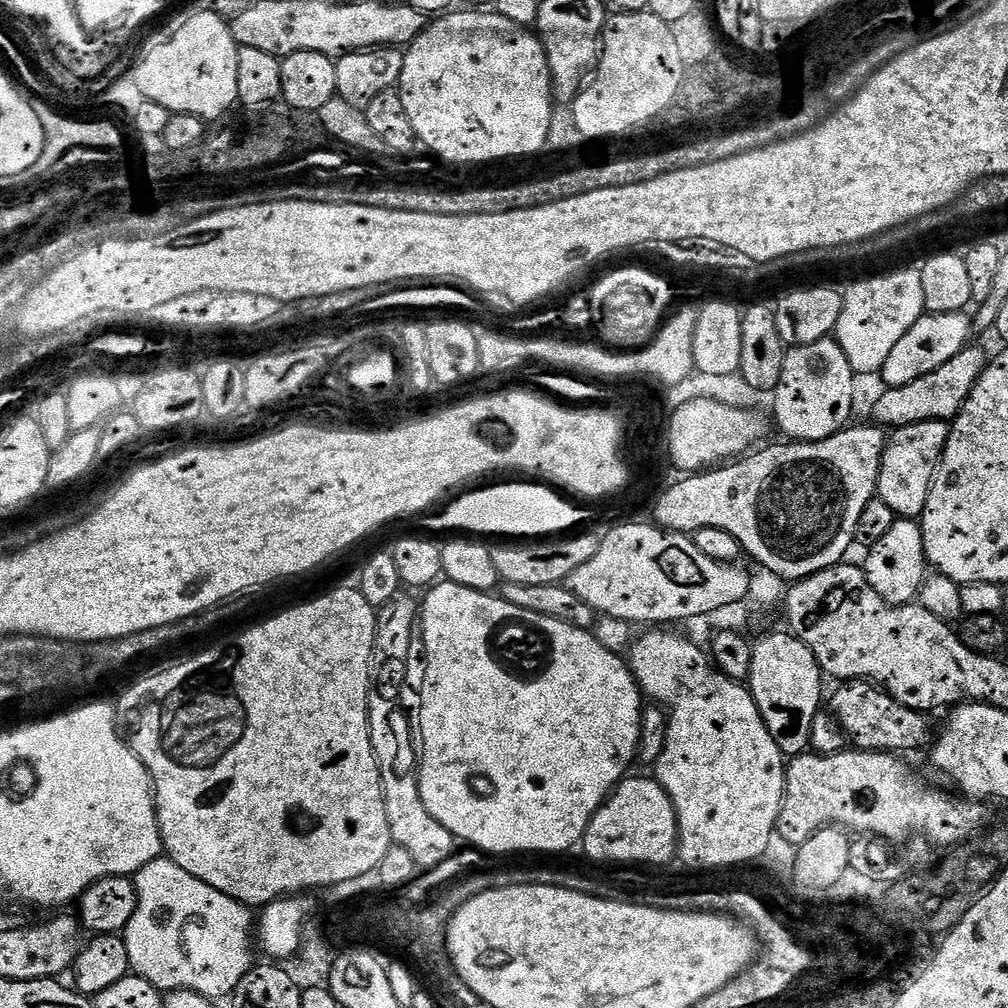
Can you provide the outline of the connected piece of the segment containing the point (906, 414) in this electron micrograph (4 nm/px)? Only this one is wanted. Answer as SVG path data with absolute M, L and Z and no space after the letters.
M969 346L954 354L950 362L938 366L938 370L922 374L922 378L917 378L915 382L906 382L906 386L897 388L885 387L884 393L877 398L876 405L872 408L871 419L885 430L895 430L902 426L931 420L951 422L962 410L966 398L970 398L970 390L974 390L988 361L989 357L984 356L982 349Z

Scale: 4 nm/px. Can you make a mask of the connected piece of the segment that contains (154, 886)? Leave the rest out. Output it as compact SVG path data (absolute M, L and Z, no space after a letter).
M167 858L142 866L142 870L136 872L134 883L138 906L122 933L126 942L126 954L130 954L131 971L152 983L163 994L190 990L213 1002L219 1002L223 996L224 999L231 997L238 982L242 982L242 978L254 966L253 909L222 894L222 890L214 890L214 886L206 886L202 878L186 874L182 866Z

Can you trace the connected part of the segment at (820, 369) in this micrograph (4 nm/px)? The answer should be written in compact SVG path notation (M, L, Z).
M829 338L810 342L810 346L789 347L782 362L782 378L774 393L772 408L776 411L776 424L792 442L813 444L830 438L849 427L852 407L856 404L858 377L852 371L842 346Z

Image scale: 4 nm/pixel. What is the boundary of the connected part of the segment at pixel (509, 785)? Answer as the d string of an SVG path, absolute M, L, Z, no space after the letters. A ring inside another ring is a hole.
M440 582L427 589L428 597L422 600L418 617L419 627L424 632L424 656L428 665L424 668L424 685L420 688L420 724L418 720L418 771L420 774L420 797L426 802L426 810L450 830L457 841L473 844L484 852L564 852L581 843L594 818L594 814L612 794L612 789L629 775L628 763L636 760L640 745L640 723L644 708L640 685L637 684L629 661L619 652L606 650L602 642L589 629L570 626L554 618L538 616L535 629L544 632L550 645L550 663L535 679L523 683L513 682L504 671L496 668L496 663L488 660L486 638L488 628L497 624L496 620L514 618L514 606L500 599L499 595L470 590L451 582Z

